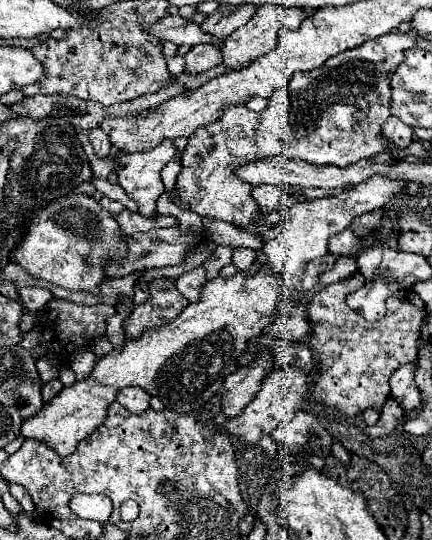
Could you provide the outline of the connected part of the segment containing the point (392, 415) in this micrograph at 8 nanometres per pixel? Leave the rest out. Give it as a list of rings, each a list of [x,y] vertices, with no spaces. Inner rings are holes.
[[[387,399],[383,411],[381,411],[381,417],[379,421],[373,425],[373,427],[365,427],[365,435],[375,439],[375,437],[383,437],[383,435],[389,435],[401,421],[403,421],[405,413],[401,411],[401,405],[393,403],[393,399]]]

